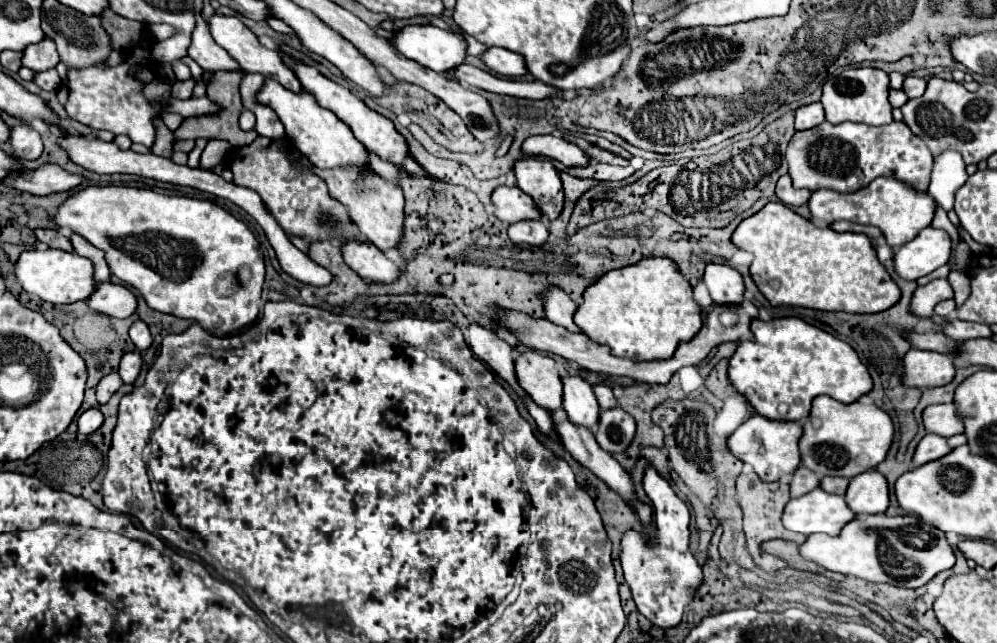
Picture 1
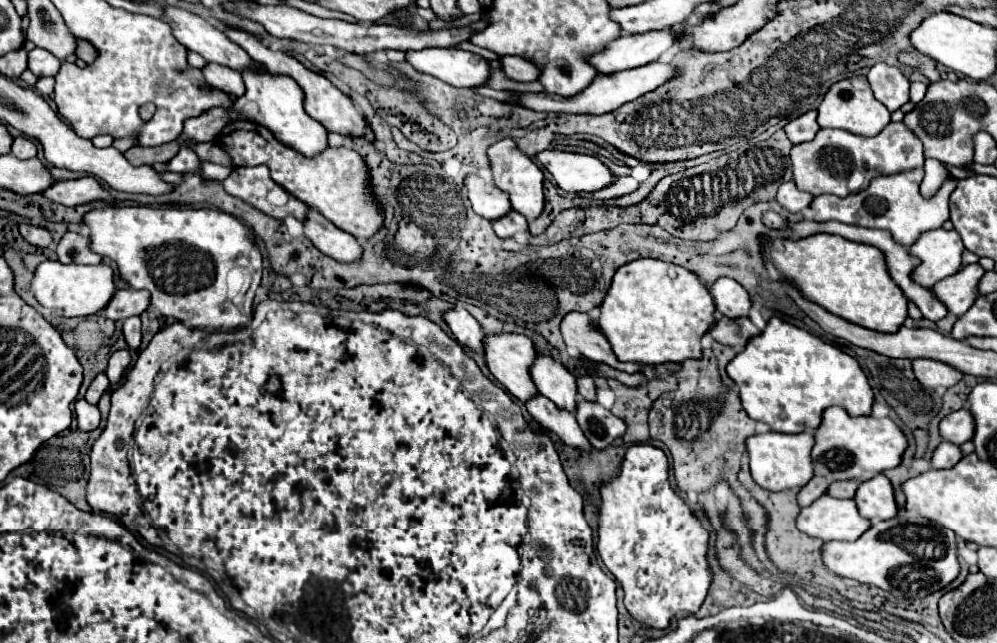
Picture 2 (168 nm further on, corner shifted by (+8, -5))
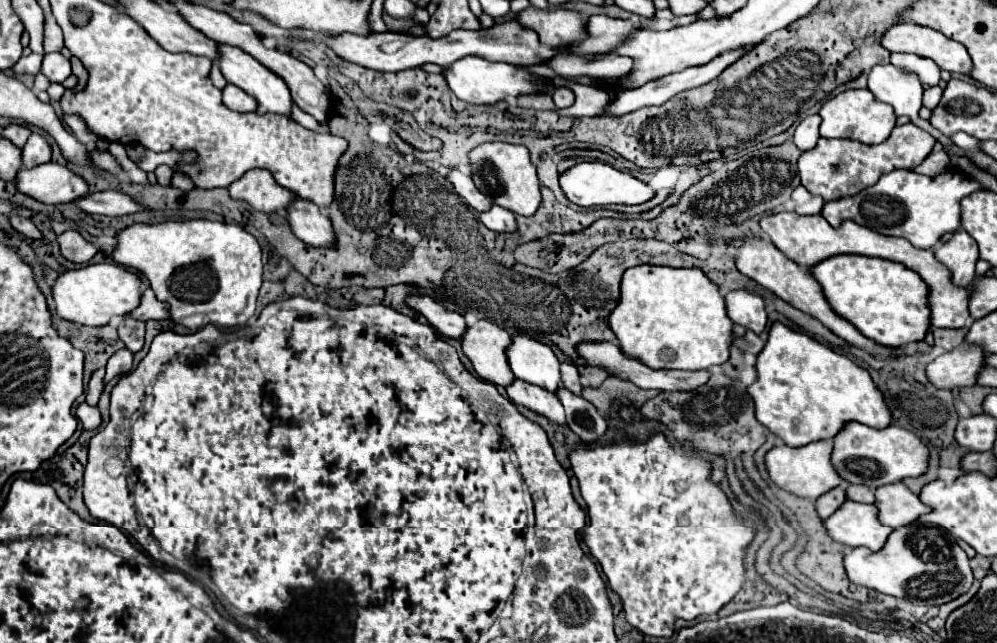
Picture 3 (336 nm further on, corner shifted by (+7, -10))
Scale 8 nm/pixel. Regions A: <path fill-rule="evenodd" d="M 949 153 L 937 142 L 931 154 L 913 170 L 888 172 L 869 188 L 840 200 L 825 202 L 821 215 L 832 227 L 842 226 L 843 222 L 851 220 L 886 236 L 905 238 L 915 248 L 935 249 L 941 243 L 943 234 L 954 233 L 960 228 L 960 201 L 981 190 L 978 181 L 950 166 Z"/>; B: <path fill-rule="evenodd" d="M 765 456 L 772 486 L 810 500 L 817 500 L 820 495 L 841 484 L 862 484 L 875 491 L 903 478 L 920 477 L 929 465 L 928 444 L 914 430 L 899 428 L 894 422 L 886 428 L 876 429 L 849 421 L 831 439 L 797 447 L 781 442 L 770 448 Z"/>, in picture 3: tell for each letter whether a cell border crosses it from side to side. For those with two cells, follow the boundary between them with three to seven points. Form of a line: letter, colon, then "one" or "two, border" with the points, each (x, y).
A: two, border (950, 167), (932, 176), (912, 171)
B: two, border (831, 439), (832, 447), (829, 461), (842, 479), (842, 483)

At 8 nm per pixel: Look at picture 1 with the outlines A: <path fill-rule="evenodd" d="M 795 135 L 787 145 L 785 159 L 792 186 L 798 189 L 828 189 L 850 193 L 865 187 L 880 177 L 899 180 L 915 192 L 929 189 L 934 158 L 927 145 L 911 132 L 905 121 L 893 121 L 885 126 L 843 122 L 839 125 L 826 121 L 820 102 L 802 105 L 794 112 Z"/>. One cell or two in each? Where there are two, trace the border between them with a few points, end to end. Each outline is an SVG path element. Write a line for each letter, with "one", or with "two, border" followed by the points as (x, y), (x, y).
A: two, border (826, 121), (818, 123), (813, 127), (796, 131)

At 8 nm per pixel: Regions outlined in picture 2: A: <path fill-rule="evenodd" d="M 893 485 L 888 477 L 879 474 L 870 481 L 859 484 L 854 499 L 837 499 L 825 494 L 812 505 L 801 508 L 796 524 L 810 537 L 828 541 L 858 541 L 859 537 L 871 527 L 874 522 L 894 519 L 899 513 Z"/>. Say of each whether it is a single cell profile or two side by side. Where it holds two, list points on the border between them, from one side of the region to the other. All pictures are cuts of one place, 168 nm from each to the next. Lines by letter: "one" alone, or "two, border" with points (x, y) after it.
A: two, border (854, 499), (857, 510), (872, 523)

